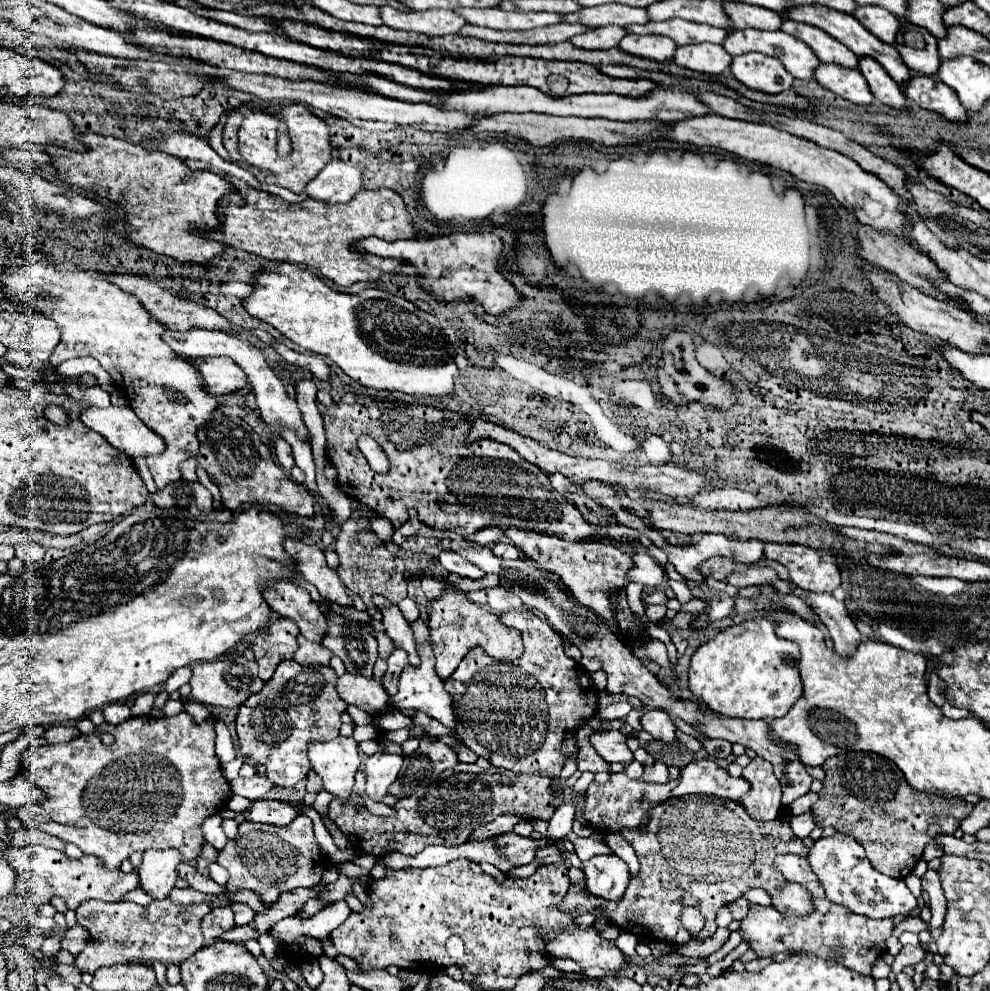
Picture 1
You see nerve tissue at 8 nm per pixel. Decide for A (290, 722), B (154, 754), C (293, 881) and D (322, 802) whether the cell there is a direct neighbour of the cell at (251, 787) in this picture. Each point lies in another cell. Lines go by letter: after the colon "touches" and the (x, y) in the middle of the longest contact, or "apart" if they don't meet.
A: touches (270, 779)
B: touches (230, 788)
C: apart
D: apart

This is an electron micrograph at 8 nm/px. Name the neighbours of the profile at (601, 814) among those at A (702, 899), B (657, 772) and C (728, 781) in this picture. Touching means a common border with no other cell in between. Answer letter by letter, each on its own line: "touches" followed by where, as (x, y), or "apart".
A: touches (649, 817)
B: touches (657, 783)
C: touches (674, 787)

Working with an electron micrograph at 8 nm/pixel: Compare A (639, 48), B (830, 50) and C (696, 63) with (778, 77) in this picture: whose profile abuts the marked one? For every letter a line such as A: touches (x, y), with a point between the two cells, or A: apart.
A: apart
B: apart
C: touches (729, 64)

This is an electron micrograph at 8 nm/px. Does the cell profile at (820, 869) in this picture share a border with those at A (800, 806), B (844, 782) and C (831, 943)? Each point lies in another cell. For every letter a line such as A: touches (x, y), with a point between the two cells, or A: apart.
A: apart
B: touches (867, 856)
C: touches (838, 903)

